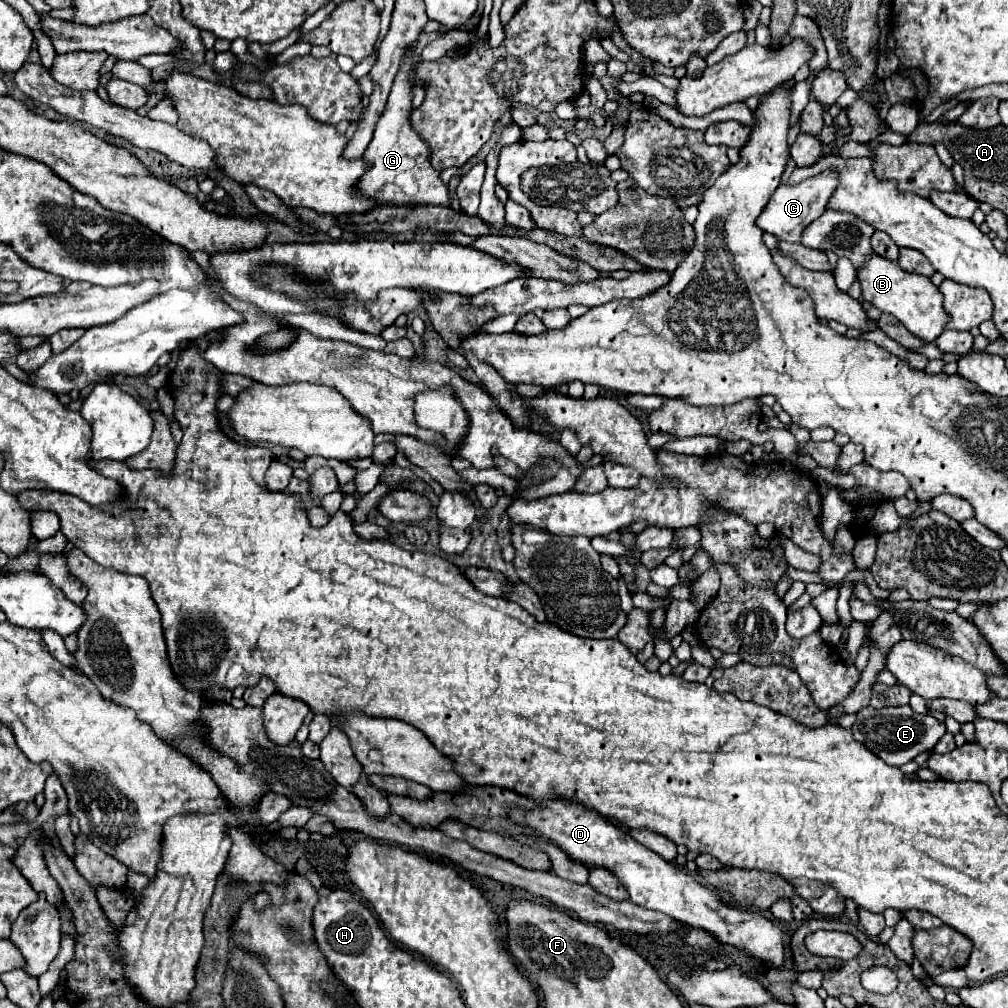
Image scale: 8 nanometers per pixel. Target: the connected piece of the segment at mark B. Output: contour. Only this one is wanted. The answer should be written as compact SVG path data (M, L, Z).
M872 256L864 268L860 268L860 284L862 284L862 300L870 302L878 310L896 316L900 324L904 324L914 336L924 342L934 342L948 322L948 314L942 306L940 290L926 276L916 276L904 272L898 264L884 260L882 256Z

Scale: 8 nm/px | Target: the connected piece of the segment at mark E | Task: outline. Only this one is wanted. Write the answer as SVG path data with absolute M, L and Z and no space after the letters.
M896 706L896 708L862 708L856 714L856 722L852 724L854 740L864 744L870 752L882 758L890 766L902 766L914 760L920 752L932 750L936 742L946 734L946 726L938 722L930 714L916 714L910 706Z

